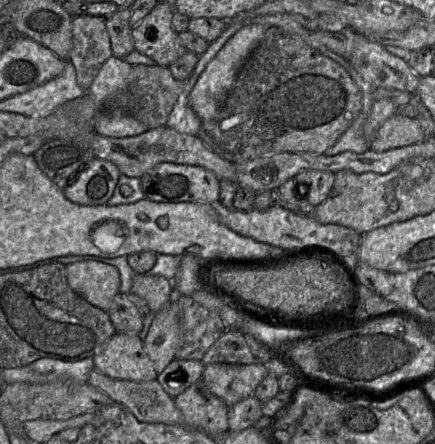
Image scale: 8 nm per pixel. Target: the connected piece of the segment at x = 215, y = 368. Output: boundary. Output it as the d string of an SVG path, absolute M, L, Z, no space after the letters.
M212 363L204 367L202 380L213 395L231 408L254 395L267 374L265 364Z

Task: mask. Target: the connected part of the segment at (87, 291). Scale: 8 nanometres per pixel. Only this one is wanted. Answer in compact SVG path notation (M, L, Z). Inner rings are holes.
M91 260L68 264L66 277L74 292L106 312L114 297L120 292L119 271L103 262Z

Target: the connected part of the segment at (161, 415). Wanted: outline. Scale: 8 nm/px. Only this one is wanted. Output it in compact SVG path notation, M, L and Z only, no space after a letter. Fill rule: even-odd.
M95 369L90 373L87 382L107 394L113 401L124 405L141 422L185 426L184 418L173 398L165 392L156 379L146 382L114 379Z

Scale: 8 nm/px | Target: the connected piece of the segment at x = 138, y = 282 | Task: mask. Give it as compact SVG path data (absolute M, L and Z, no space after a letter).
M136 274L131 291L146 301L152 312L161 310L171 299L172 280L151 274Z

